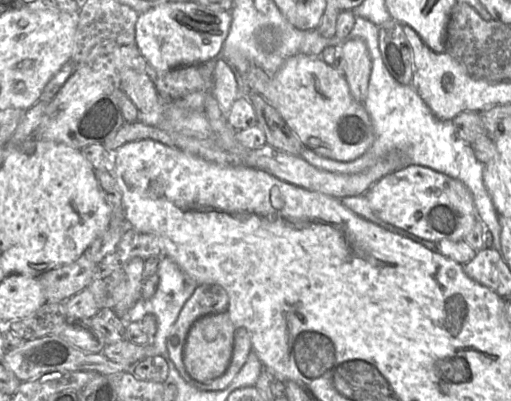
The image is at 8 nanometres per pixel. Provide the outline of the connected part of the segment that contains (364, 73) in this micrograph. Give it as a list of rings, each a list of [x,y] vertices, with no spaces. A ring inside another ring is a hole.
[[[358,38],[345,41],[338,52],[345,60],[345,79],[352,97],[364,103],[371,73],[371,58],[365,42]]]

